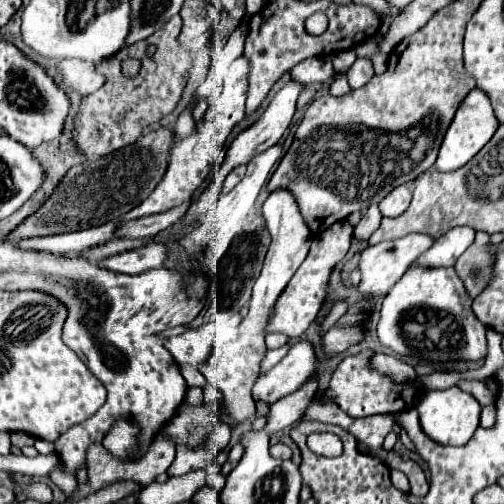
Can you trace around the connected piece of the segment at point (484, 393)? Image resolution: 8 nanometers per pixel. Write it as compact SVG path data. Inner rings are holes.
M460 380L458 386L460 386L462 390L466 390L466 392L470 392L482 406L494 404L494 400L496 400L496 396L494 396L494 394L484 386L484 382L480 382L480 380L472 380L472 382Z

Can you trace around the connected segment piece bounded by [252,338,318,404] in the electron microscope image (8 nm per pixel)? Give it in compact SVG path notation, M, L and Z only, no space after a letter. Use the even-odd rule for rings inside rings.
M298 340L290 352L266 374L258 376L252 396L254 400L276 402L282 396L302 388L310 378L318 374L318 358L310 340Z

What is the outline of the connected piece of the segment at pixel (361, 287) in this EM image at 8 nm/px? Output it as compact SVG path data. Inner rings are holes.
M408 234L390 242L380 242L374 246L366 246L364 250L358 252L360 256L360 274L362 280L358 284L358 292L364 298L382 298L390 286L394 286L394 282L426 252L430 250L430 246L434 244L434 240L428 234Z

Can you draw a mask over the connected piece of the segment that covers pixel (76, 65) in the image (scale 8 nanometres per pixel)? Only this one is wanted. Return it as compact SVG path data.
M62 60L58 64L58 74L60 74L62 86L70 92L78 92L80 96L88 96L104 84L104 76L96 72L94 62Z

